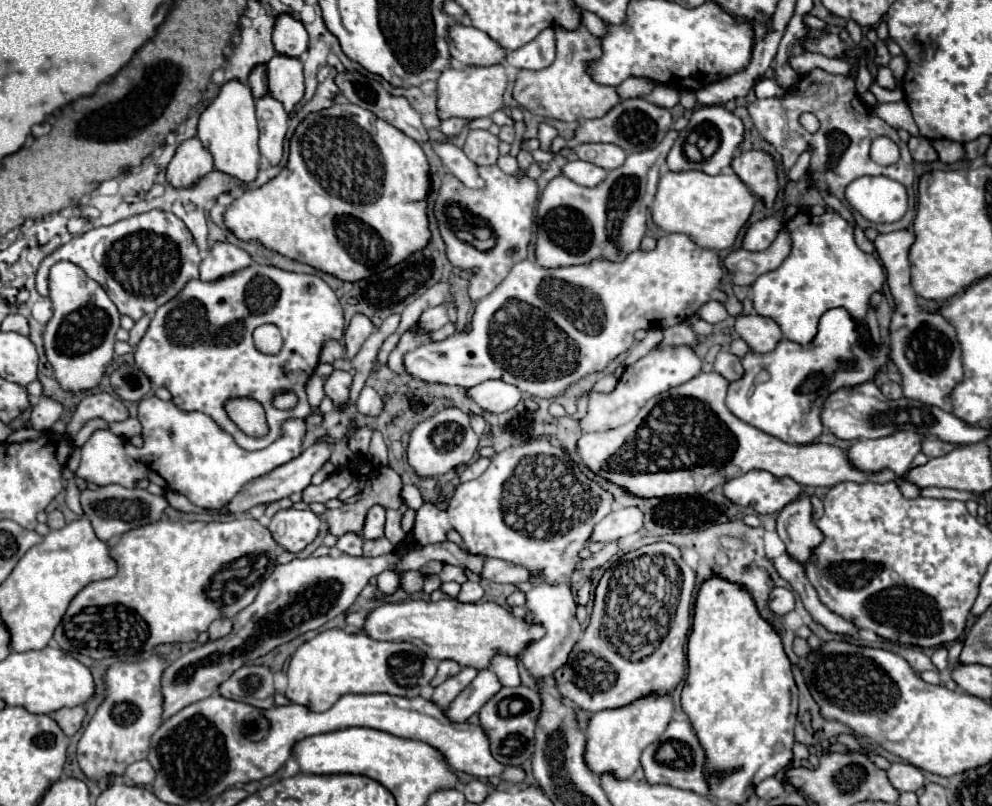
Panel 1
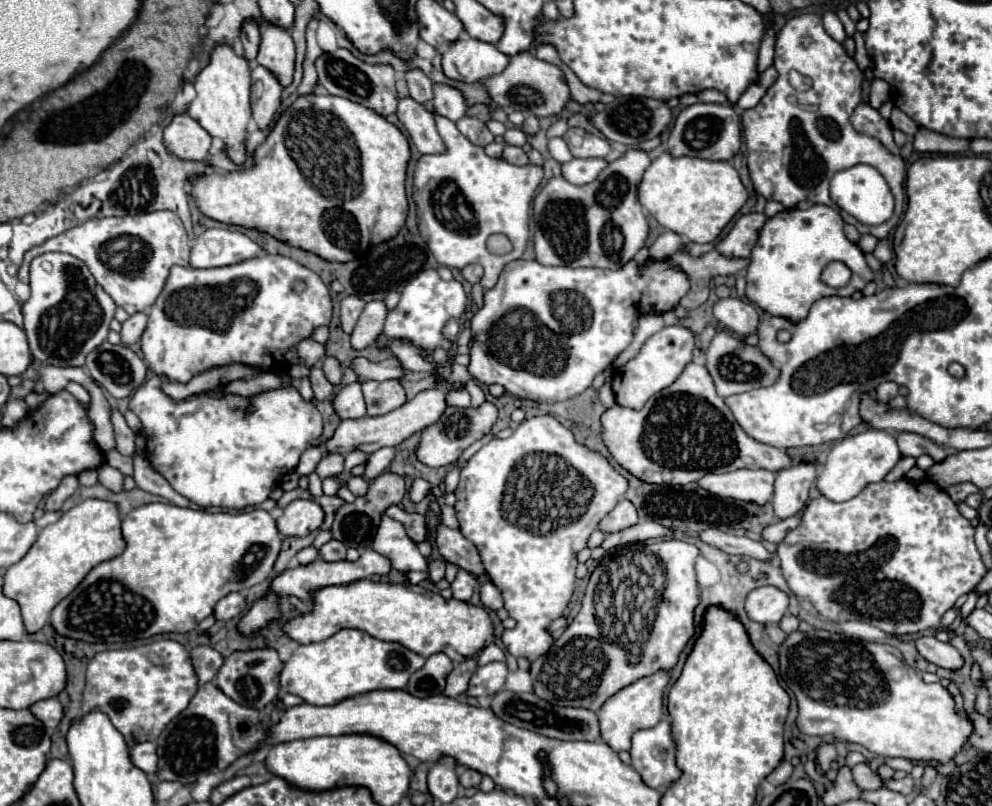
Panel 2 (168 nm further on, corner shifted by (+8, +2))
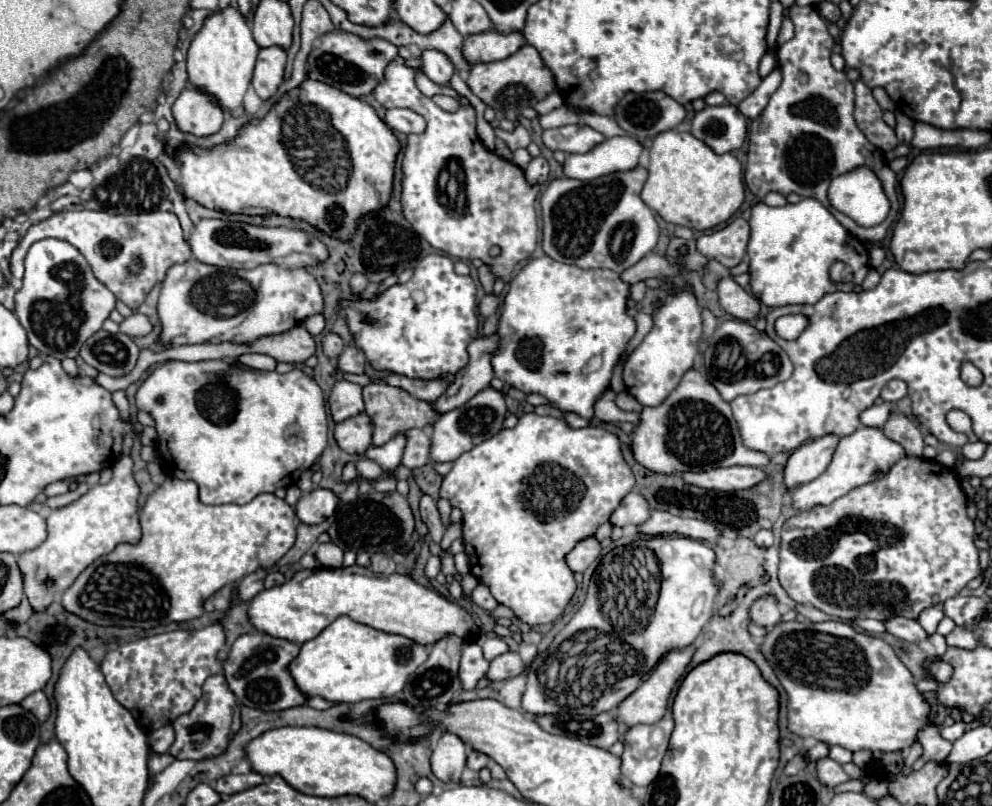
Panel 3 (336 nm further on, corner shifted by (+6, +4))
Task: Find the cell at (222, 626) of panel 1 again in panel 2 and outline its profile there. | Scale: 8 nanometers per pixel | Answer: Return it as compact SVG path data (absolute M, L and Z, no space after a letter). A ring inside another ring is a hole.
M230 593L216 603L214 617L218 621L228 621L232 617L238 617L244 609L246 609L246 599L240 593Z

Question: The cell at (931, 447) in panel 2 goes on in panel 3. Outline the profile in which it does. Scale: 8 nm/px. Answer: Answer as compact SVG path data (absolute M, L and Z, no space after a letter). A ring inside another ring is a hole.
M892 411L888 421L882 427L884 435L896 443L900 443L906 449L906 455L922 457L924 451L924 437L918 425L914 425L904 413Z

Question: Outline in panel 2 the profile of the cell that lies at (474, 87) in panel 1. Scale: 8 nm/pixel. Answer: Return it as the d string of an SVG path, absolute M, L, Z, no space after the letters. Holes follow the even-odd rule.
M464 31L454 43L441 47L442 71L448 79L462 83L480 83L506 69L508 57L494 45L473 39Z

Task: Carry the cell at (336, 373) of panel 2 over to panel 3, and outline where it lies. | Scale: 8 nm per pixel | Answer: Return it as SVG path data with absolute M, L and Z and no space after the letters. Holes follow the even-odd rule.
M326 333L324 339L322 339L322 349L324 349L324 353L326 353L330 359L336 359L336 357L342 353L342 349L344 349L344 341L342 341L342 337L336 335L336 333Z

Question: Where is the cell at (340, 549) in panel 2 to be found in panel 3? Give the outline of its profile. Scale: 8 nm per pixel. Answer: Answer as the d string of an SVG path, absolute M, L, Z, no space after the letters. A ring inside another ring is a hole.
M324 543L324 545L318 545L316 549L316 559L318 559L318 565L322 567L330 567L330 569L338 569L342 567L342 549L332 545L332 543Z

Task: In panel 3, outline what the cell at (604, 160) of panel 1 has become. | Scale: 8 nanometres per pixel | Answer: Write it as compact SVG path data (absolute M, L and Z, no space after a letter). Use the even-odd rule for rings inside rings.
M564 125L556 129L546 129L542 141L552 151L564 153L586 153L594 145L604 141L604 135L588 125Z

